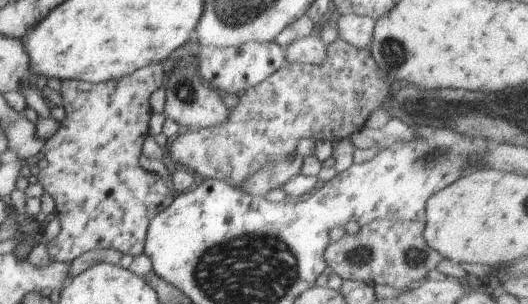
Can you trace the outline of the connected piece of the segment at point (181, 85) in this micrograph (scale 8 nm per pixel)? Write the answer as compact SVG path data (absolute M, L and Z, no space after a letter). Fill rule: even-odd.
M190 55L186 61L179 60L178 65L166 74L164 86L167 94L163 114L186 129L201 130L224 125L229 120L231 112L224 102L224 94L210 87L198 74L198 70L194 69L195 67L197 67L196 55Z

